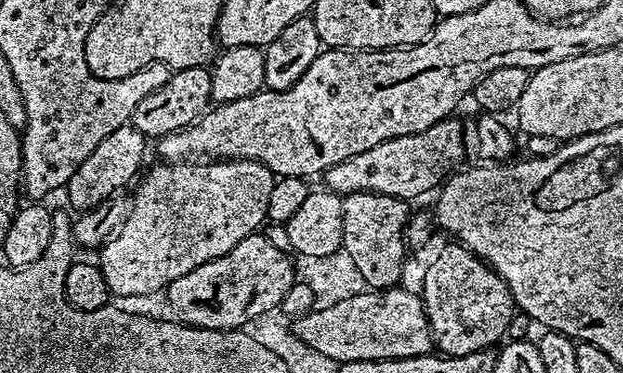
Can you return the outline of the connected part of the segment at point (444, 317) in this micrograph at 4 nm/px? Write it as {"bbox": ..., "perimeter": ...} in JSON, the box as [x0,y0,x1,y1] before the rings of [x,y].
{"bbox":[420,243,516,357],"perimeter":[[[449,243],[435,254],[434,261],[427,266],[426,273],[422,276],[422,288],[420,287],[433,347],[445,357],[467,356],[473,352],[493,349],[493,344],[497,345],[503,339],[501,336],[509,330],[510,319],[516,316],[514,299],[501,276],[497,276],[479,256],[467,250],[463,244]]]}

